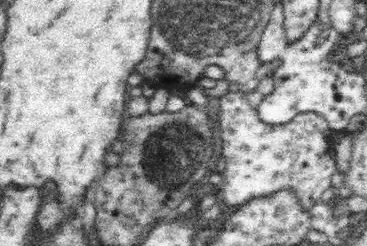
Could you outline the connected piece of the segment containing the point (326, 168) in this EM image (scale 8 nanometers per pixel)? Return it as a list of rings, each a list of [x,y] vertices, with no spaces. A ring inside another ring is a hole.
[[[269,77],[263,79],[250,94],[229,90],[219,98],[218,128],[223,148],[221,173],[224,182],[217,190],[231,209],[243,206],[250,200],[268,198],[280,190],[289,190],[301,210],[309,212],[332,184],[331,177],[336,172],[331,143],[334,132],[322,116],[316,112],[300,112],[292,120],[279,125],[269,125],[257,116],[258,102],[274,92],[275,83]]]

